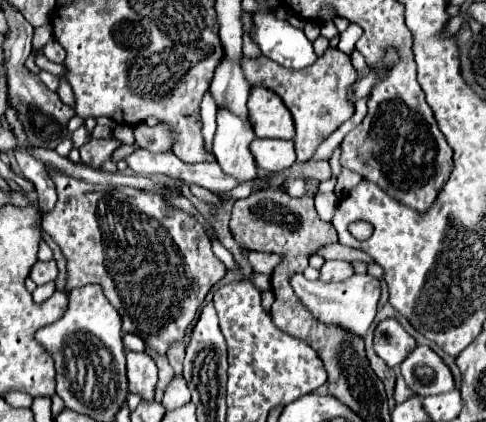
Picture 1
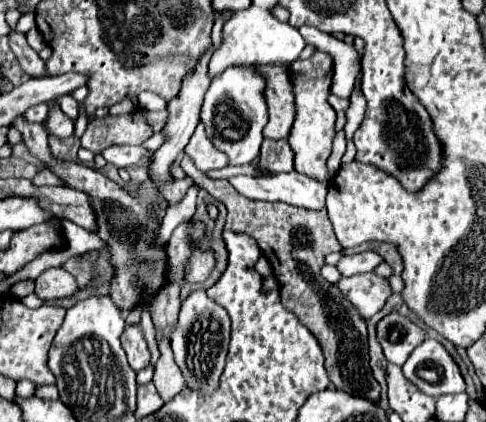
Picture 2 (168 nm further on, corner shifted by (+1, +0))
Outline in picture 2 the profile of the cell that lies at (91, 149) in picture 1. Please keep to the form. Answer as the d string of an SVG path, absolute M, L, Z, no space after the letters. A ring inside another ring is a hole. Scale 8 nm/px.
M143 110L129 116L93 118L81 136L81 146L93 154L101 154L113 144L143 144L151 136L149 124L141 118Z

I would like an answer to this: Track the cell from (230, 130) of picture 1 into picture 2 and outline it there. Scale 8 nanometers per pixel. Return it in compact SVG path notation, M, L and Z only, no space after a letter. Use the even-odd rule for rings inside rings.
M229 68L215 82L211 82L205 94L201 120L207 128L207 136L213 136L211 138L213 146L227 154L229 166L251 164L259 156L259 146L263 142L261 132L269 116L263 98L263 88L265 88L265 78L255 74L251 68ZM227 118L237 118L237 122L221 128L221 122Z

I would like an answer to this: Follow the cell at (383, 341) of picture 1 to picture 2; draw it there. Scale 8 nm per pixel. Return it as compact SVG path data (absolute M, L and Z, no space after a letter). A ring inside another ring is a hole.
M391 312L377 322L377 340L391 364L403 366L411 350L425 340L425 332L405 316Z

